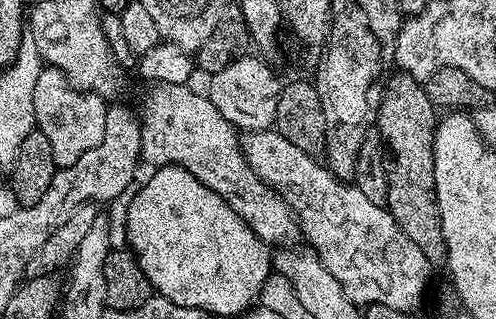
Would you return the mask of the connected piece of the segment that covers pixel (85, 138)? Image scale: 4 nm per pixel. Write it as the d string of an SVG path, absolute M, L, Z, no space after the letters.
M49 67L40 71L40 79L36 79L36 91L32 91L32 107L35 126L48 139L52 147L52 159L58 169L76 163L84 151L92 151L92 147L104 139L107 102L97 93L86 93L70 84L64 71Z

